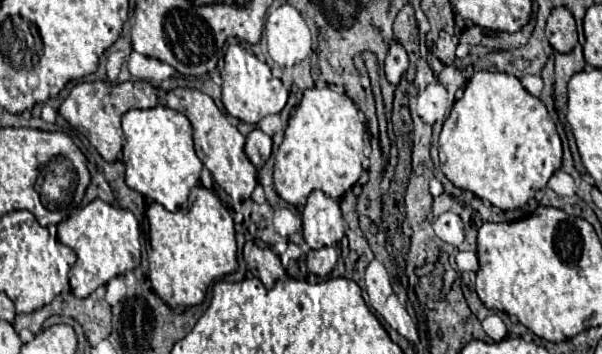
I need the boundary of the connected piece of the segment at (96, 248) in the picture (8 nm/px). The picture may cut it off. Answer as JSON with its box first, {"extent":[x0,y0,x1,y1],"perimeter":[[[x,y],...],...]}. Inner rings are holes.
{"extent":[46,199,141,297],"perimeter":[[[101,199],[91,201],[79,213],[57,225],[46,227],[49,235],[56,237],[77,255],[73,269],[69,271],[69,284],[75,297],[89,297],[97,287],[107,285],[109,279],[133,271],[141,263],[141,243],[139,243],[139,223],[135,215],[127,209],[113,207]]]}

